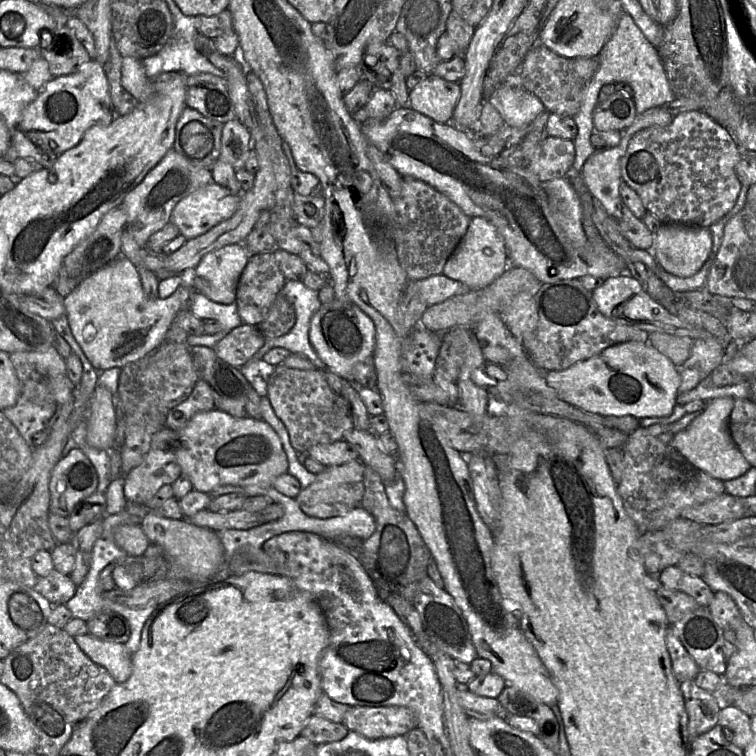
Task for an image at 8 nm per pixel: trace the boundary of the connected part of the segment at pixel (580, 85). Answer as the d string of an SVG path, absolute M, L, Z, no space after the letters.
M534 45L519 68L523 87L535 95L549 113L573 118L579 111L581 100L599 66L597 58L566 58L546 47Z

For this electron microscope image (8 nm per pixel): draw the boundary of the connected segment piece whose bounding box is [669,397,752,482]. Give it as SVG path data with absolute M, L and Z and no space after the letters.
M721 397L706 401L702 413L685 429L677 432L670 445L674 447L690 464L725 482L745 474L752 466L741 454L729 430L729 417L735 400Z

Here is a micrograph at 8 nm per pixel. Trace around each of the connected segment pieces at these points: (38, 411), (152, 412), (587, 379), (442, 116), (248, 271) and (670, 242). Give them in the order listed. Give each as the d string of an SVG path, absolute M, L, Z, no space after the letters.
M19 397L17 403L2 412L14 425L18 433L31 448L35 450L35 436L42 431L46 431L47 424L55 414L57 404L36 404L25 397Z
M161 343L144 357L121 368L114 396L125 414L125 441L120 451L123 477L142 462L153 434L166 423L168 411L190 396L198 379L187 344Z
M640 342L612 345L566 370L545 372L545 379L556 390L559 399L575 407L601 416L633 416L639 420L670 415L676 405L681 384L680 369L650 343Z
M428 74L409 91L408 107L441 124L451 121L461 94L460 82Z
M275 252L251 254L236 290L241 320L249 325L260 325L266 319L285 281Z
M662 224L654 234L653 255L668 273L685 278L701 269L712 244L709 227Z

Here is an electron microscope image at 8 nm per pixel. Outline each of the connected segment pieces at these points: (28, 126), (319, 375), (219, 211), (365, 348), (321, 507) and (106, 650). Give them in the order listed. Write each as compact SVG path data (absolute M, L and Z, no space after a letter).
M91 60L79 71L52 78L23 111L19 128L37 146L58 156L79 144L87 130L116 119L109 84L102 65Z
M277 365L268 379L267 390L275 414L285 425L293 448L300 454L306 454L309 448L317 444L343 440L344 435L355 428L349 403L329 386L325 373L318 369L299 370Z
M210 182L183 198L175 206L171 221L186 240L198 237L229 219L241 196Z
M334 298L323 304L310 322L309 340L318 357L337 375L354 382L355 365L374 354L376 328L373 320L357 305Z
M354 460L342 465L326 467L323 472L316 475L316 480L302 489L295 498L302 511L308 516L325 519L341 516L360 505L365 492L365 466L361 460Z
M90 633L73 637L79 648L96 664L104 667L116 683L131 675L132 656L125 644L101 640Z

